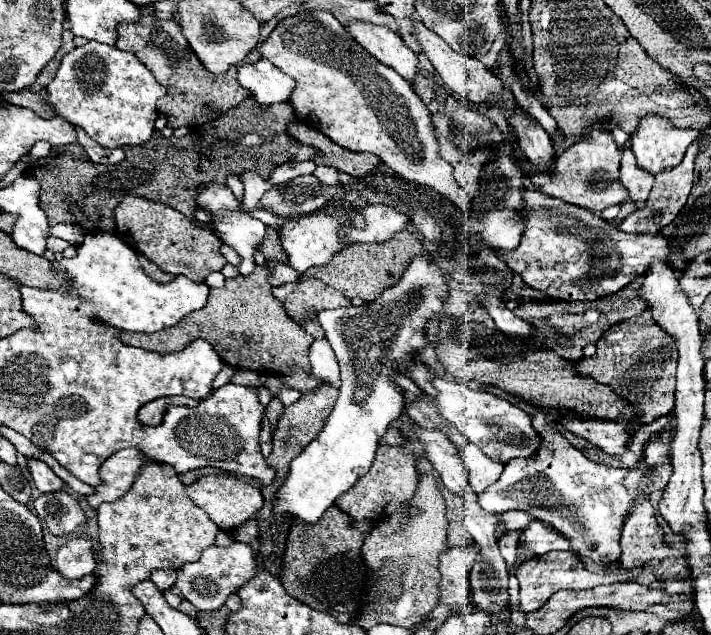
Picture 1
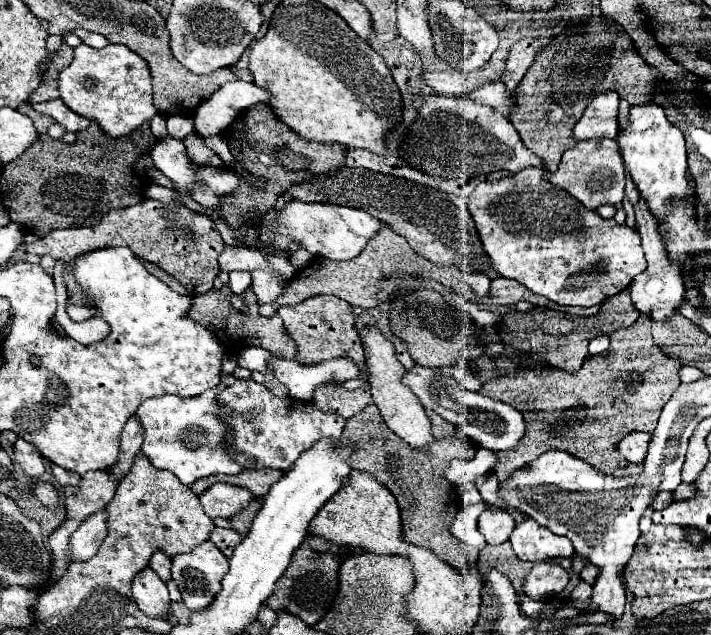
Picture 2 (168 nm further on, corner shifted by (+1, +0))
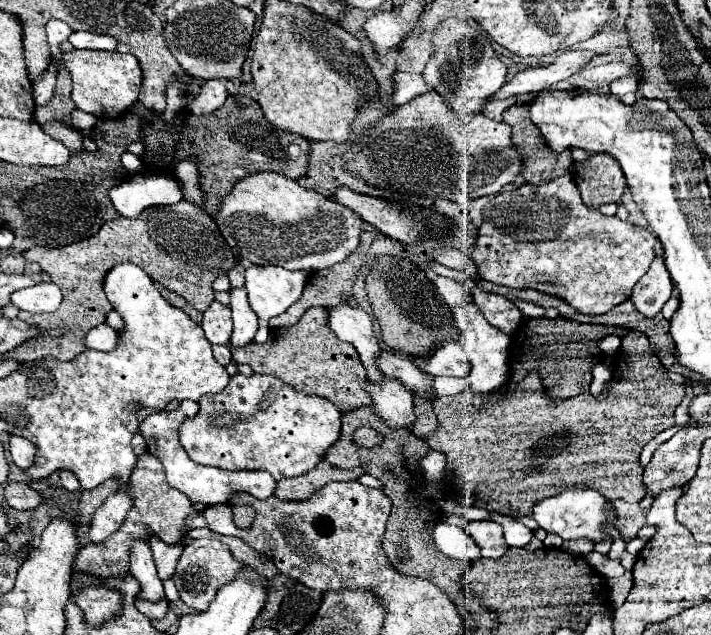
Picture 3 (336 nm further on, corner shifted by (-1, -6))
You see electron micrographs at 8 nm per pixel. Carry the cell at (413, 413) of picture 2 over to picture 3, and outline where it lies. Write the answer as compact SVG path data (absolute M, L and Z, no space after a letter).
M339 302L337 306L327 308L327 322L329 322L329 328L343 342L351 342L355 346L367 370L367 376L371 380L381 380L383 374L375 364L375 358L381 346L373 336L371 316L367 316L359 306L351 306L349 302Z

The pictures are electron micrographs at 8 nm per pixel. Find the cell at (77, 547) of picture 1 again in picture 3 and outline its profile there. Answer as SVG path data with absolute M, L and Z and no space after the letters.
M119 490L111 494L93 516L93 522L89 526L91 542L97 544L107 536L111 536L123 524L127 512L131 510L131 504L133 504L133 498L127 490Z

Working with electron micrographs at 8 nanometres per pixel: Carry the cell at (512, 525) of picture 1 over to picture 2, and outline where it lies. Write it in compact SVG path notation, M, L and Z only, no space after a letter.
M489 508L479 516L479 530L487 544L501 544L511 536L515 518L503 508Z

